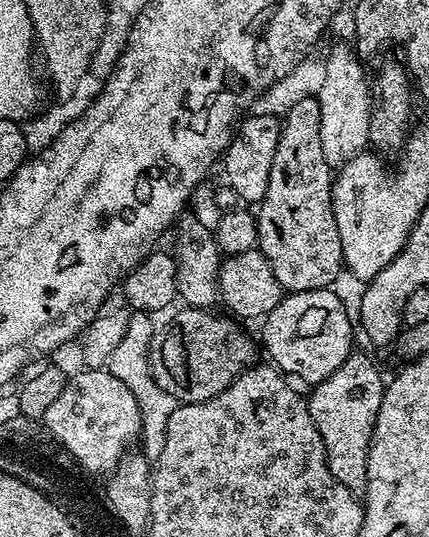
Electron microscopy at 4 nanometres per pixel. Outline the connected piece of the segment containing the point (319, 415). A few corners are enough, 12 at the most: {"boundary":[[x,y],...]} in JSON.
{"boundary":[[355,349],[307,408],[333,477],[367,489],[384,390]]}

